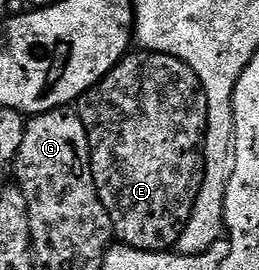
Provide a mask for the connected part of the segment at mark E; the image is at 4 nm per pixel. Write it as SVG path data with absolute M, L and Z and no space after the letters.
M132 51L124 56L93 89L87 89L75 102L74 108L82 119L82 127L86 127L90 159L92 160L92 174L98 195L102 199L102 207L110 215L110 223L115 240L121 245L129 245L138 251L147 253L162 253L173 248L172 245L180 236L185 236L185 229L194 211L195 199L198 198L199 188L202 187L204 177L204 140L207 129L207 99L202 83L186 63L177 57L165 53L149 53L147 51Z

